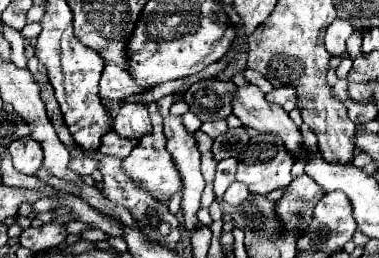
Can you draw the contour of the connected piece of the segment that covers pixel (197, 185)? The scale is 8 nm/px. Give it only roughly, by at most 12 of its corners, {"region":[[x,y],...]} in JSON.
{"region":[[181,116],[165,118],[167,152],[183,178],[185,230],[199,224],[201,154]]}

